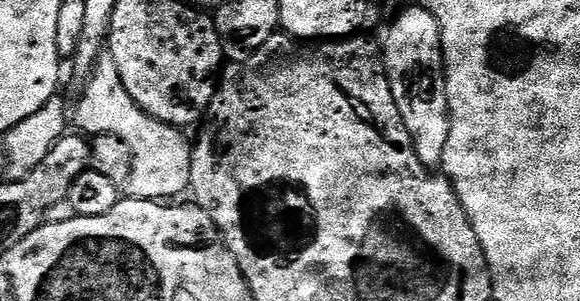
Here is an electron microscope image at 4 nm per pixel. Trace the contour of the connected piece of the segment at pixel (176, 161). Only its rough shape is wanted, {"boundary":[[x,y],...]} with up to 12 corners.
{"boundary":[[108,54],[72,109],[76,131],[131,149],[130,197],[189,188],[190,137],[140,108]]}

